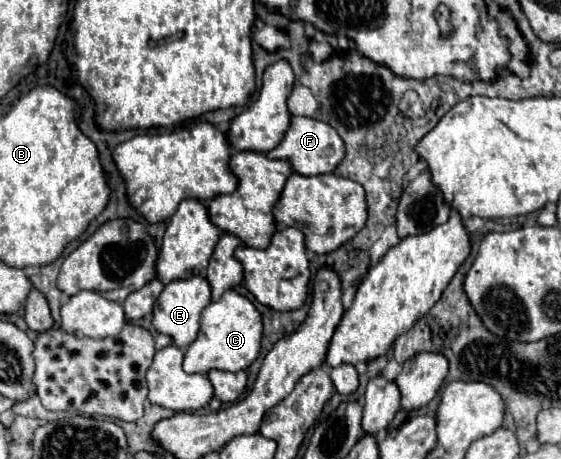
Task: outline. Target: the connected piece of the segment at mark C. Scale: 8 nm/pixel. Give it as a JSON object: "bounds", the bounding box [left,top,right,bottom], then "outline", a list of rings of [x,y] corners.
{"bounds":[184,290,262,374],"outline":[[[226,290],[220,300],[210,302],[204,308],[198,338],[186,348],[184,372],[206,374],[212,368],[228,372],[246,370],[260,354],[262,330],[262,316],[256,310],[256,306],[236,290]]]}

